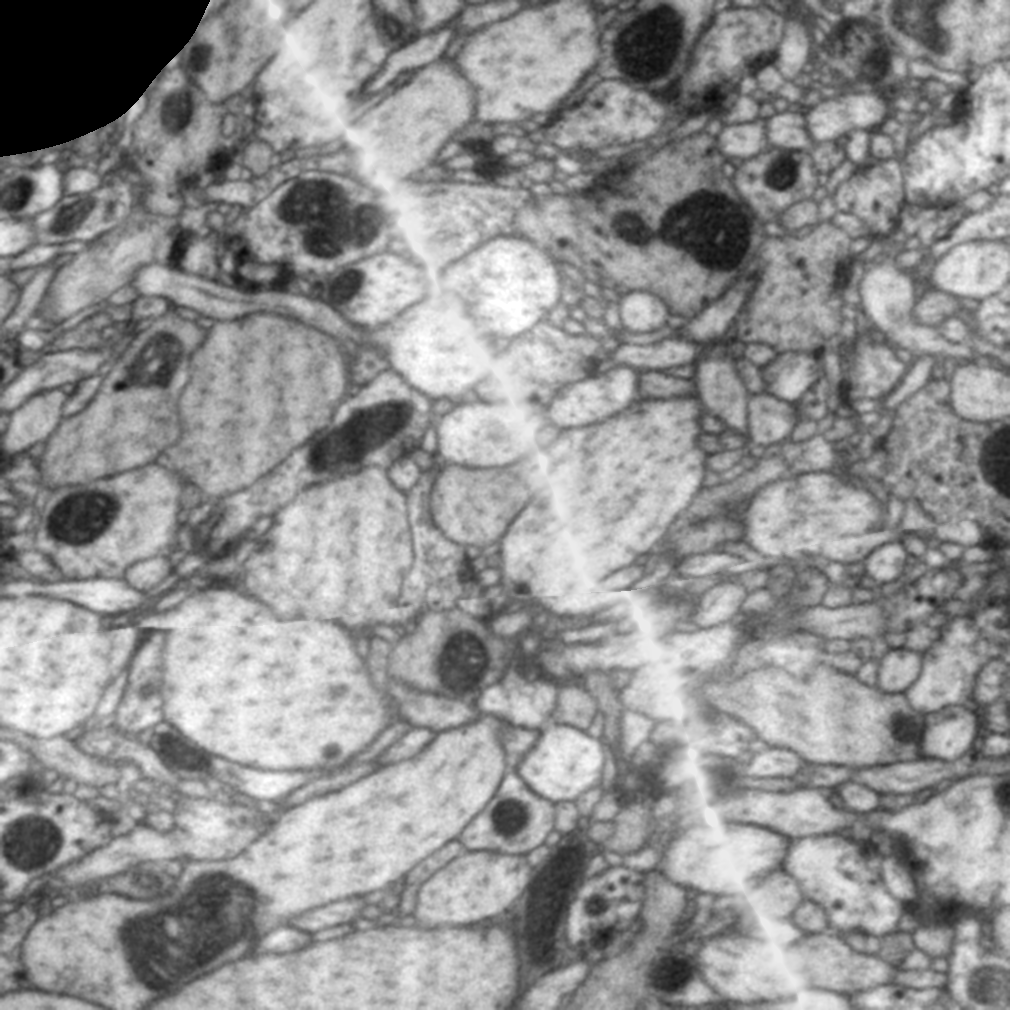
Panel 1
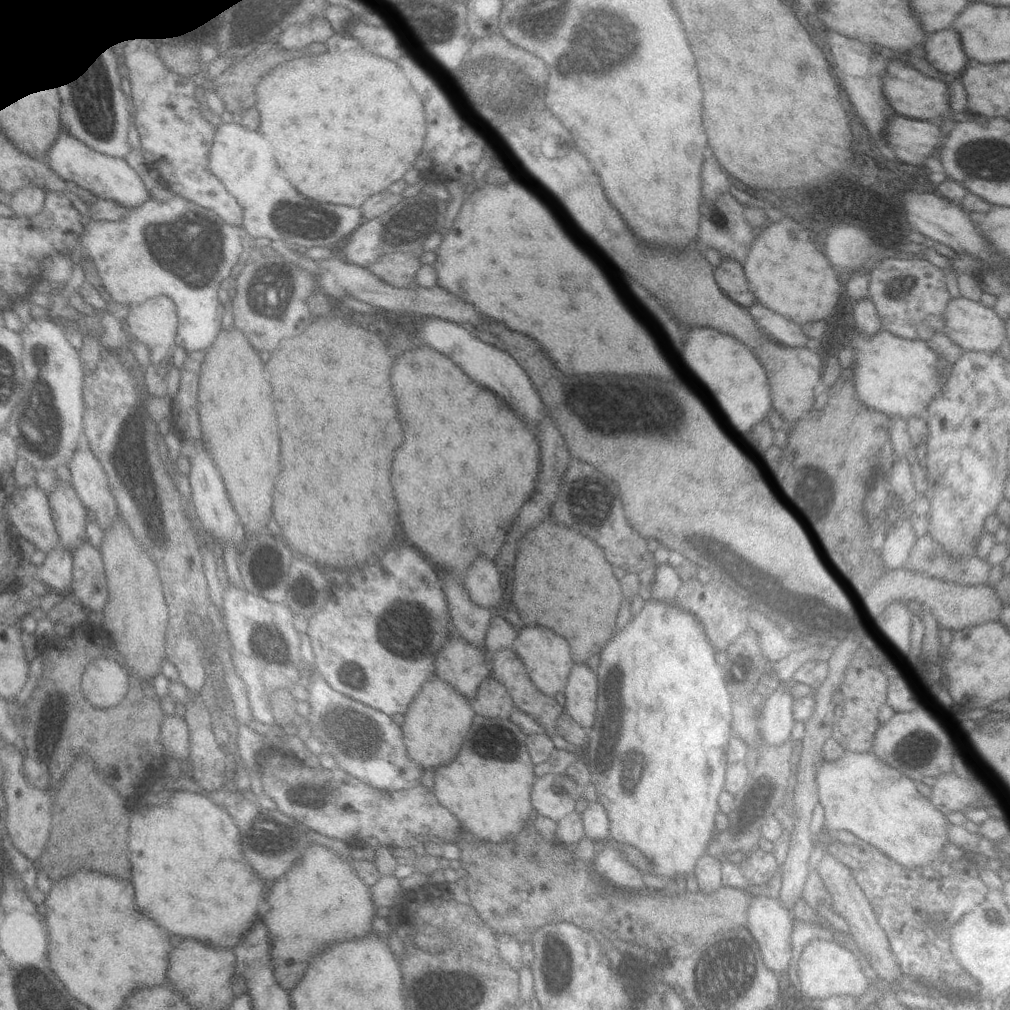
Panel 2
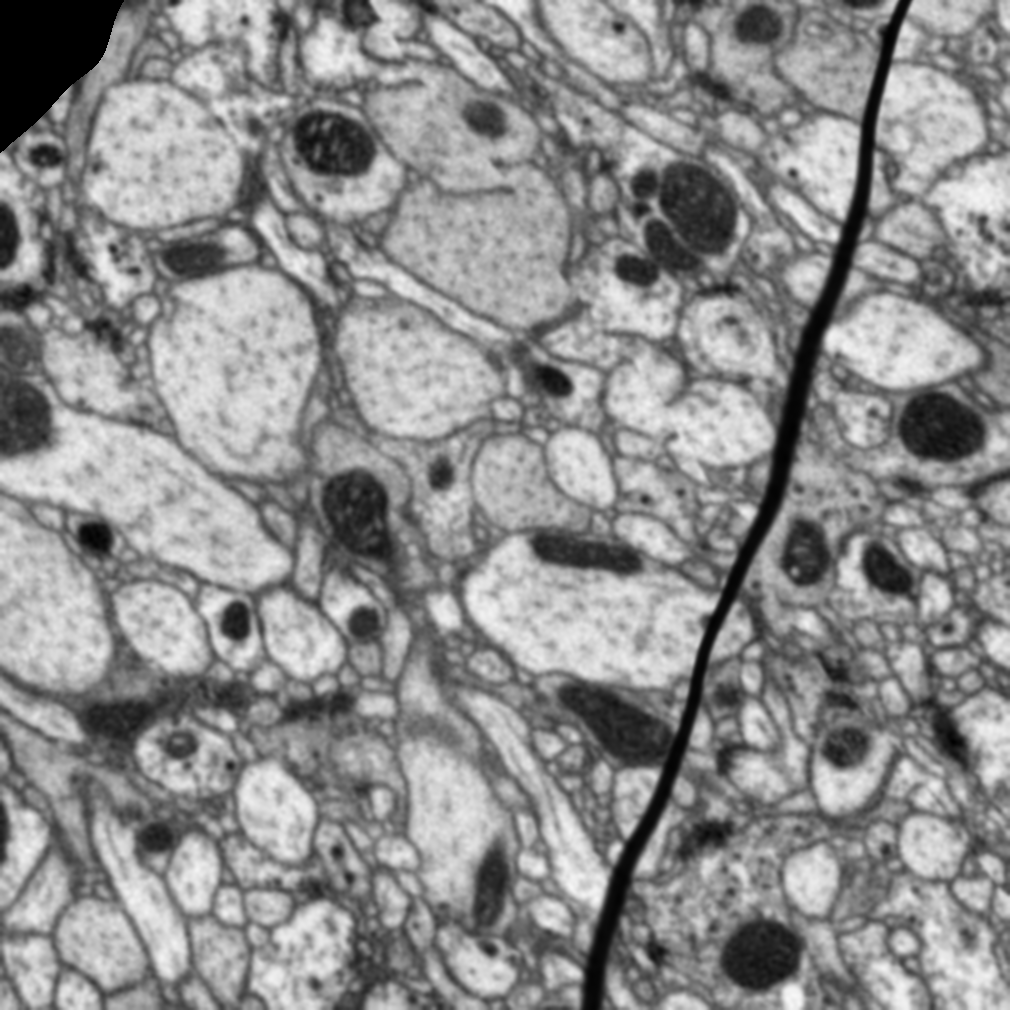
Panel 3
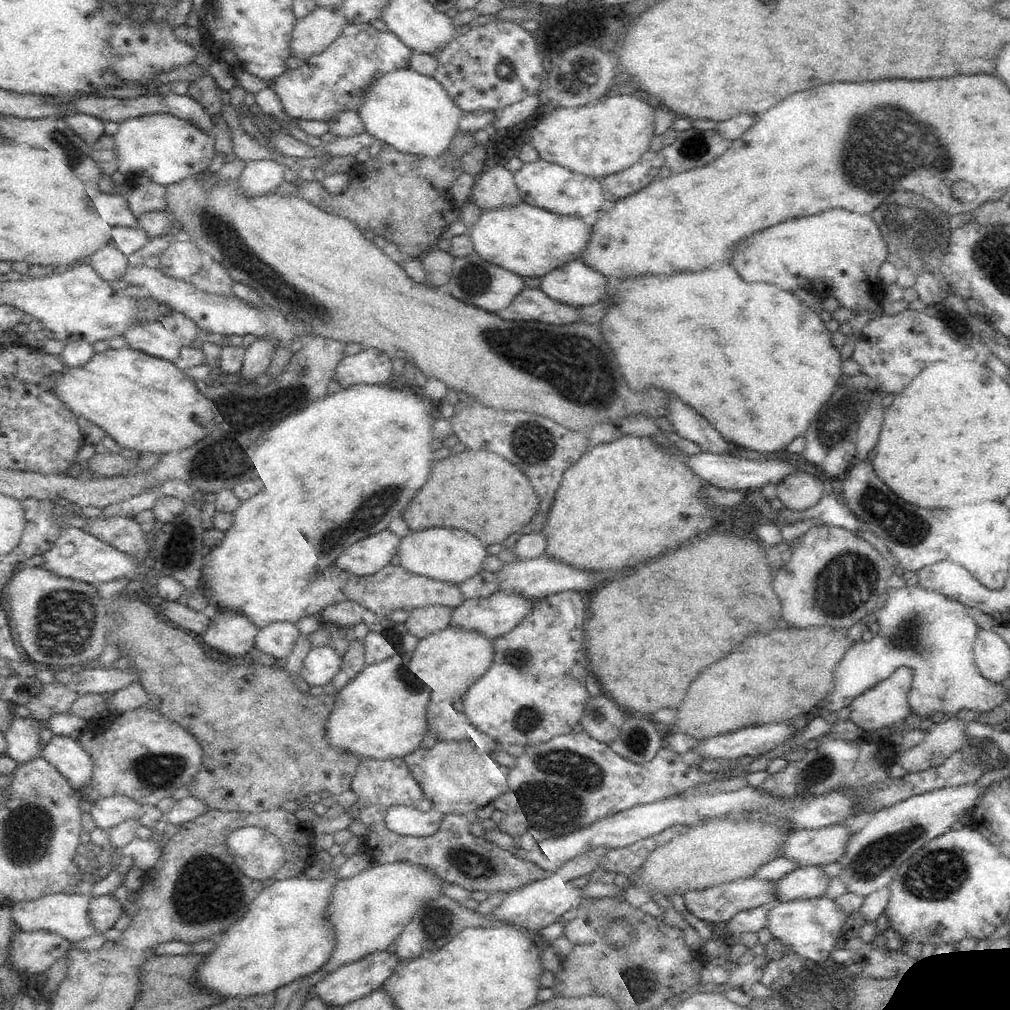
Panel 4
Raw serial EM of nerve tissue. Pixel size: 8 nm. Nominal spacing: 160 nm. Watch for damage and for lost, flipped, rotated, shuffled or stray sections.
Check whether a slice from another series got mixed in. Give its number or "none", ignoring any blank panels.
none

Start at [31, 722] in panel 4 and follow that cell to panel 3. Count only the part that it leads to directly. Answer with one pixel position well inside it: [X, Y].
[953, 663]

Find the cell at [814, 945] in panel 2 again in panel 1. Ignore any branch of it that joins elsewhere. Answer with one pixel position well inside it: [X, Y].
[979, 392]

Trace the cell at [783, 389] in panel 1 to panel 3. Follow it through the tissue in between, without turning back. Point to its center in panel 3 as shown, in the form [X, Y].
[757, 729]

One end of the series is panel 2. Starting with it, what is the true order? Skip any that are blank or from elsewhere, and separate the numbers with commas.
2, 4, 3, 1

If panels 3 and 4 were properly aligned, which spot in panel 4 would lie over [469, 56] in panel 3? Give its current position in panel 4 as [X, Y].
[804, 728]

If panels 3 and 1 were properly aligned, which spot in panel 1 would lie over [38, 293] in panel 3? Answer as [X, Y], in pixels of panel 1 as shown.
[99, 822]

